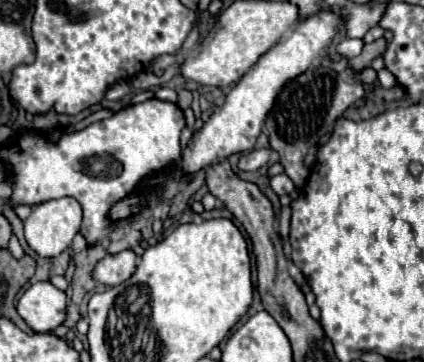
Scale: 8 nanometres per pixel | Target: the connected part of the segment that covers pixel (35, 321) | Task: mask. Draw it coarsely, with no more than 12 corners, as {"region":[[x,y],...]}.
{"region":[[50,281],[24,291],[16,309],[34,331],[66,319],[66,293]]}

